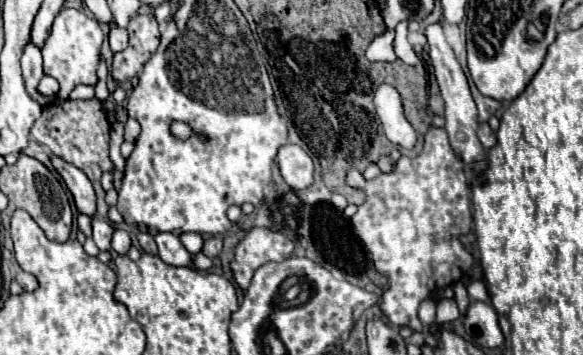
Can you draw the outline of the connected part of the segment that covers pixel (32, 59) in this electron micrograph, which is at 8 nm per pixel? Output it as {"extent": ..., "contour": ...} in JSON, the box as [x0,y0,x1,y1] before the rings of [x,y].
{"extent":[22,42,52,106],"contour":[[[28,42],[22,50],[22,74],[24,74],[24,82],[26,82],[26,90],[28,94],[42,106],[46,106],[48,102],[52,102],[50,98],[42,96],[36,86],[40,82],[40,78],[44,76],[42,72],[42,54],[40,54],[40,48],[34,46],[32,42]]]}

